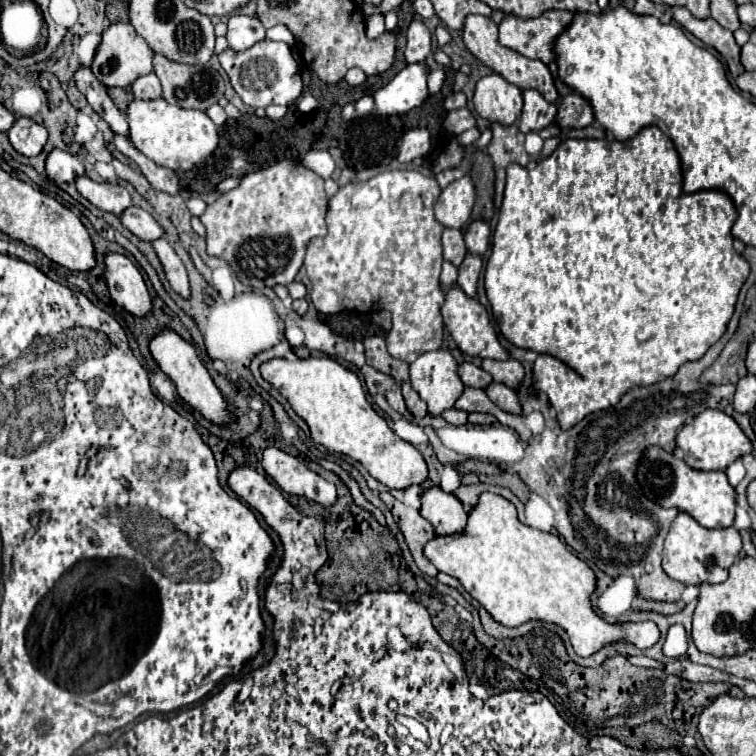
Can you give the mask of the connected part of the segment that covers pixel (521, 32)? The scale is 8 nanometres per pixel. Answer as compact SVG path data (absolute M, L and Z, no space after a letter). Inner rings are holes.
M545 11L539 17L523 19L505 15L499 23L499 43L543 63L555 61L555 41L571 25L575 13L571 11Z

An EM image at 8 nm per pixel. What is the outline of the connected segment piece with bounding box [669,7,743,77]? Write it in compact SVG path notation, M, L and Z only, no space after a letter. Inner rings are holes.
M669 7L669 11L673 13L673 19L679 25L683 25L689 33L699 37L705 45L715 47L725 57L727 67L729 67L733 77L737 77L743 71L743 67L739 63L741 47L735 43L735 37L733 37L733 33L729 29L717 25L717 21L713 21L711 17L697 19L685 7Z

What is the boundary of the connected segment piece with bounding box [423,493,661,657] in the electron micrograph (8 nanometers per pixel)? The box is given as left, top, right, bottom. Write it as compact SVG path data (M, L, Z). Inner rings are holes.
M483 493L479 497L479 503L469 513L467 527L461 535L449 535L449 537L437 535L433 541L425 545L423 553L439 571L457 577L461 585L465 587L465 591L473 599L477 599L497 623L505 627L519 627L533 619L555 623L567 631L571 645L579 657L589 657L601 651L605 645L619 643L619 641L635 645L637 649L649 649L661 637L661 631L653 621L607 623L601 615L597 615L597 611L593 609L593 601L591 601L591 595L597 589L595 571L585 561L581 561L575 553L571 553L559 535L545 533L529 525L523 525L517 519L517 511L513 503L509 503L507 499L495 493Z

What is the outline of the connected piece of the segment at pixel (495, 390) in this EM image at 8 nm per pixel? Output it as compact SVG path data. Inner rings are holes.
M493 381L493 383L489 383L489 389L485 389L485 391L487 391L487 397L489 397L499 409L503 409L503 411L507 411L507 413L521 413L521 405L519 405L519 401L517 401L517 393L515 393L511 387Z

